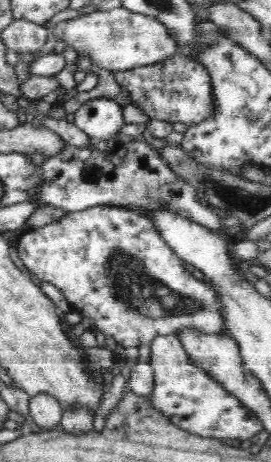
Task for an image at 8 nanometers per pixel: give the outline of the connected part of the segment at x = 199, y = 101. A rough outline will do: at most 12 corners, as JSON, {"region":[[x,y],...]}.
{"region":[[176,53],[112,70],[148,118],[189,127],[213,113],[205,67]]}

